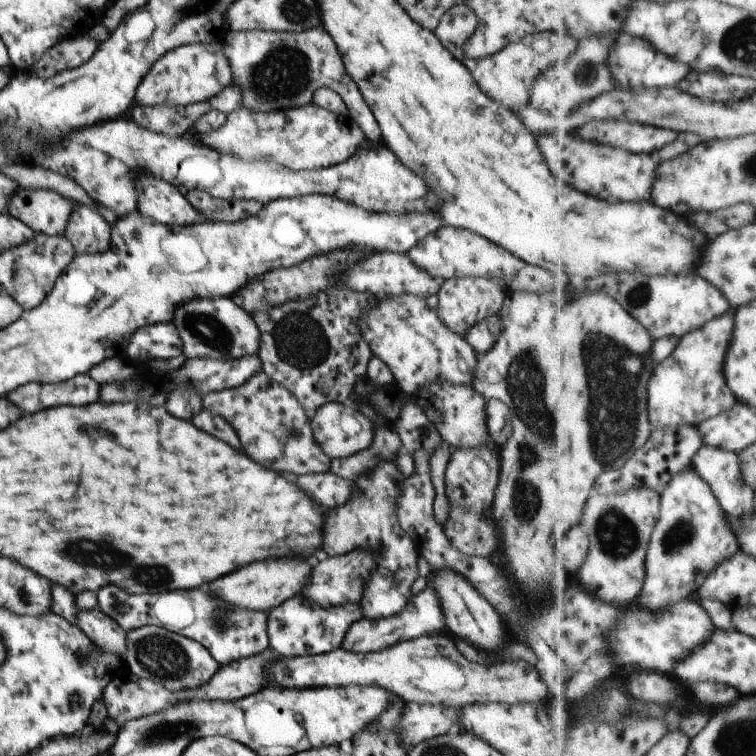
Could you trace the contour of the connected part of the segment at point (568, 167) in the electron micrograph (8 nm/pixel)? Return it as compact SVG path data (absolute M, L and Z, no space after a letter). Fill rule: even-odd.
M548 133L536 136L540 142L540 152L548 162L548 168L554 176L564 180L572 180L574 188L580 188L582 192L588 192L592 196L600 196L604 200L612 202L648 202L652 200L654 180L658 176L660 160L651 154L636 154L616 146L600 146L596 142L582 140L576 134ZM554 144L558 144L558 152L554 152Z

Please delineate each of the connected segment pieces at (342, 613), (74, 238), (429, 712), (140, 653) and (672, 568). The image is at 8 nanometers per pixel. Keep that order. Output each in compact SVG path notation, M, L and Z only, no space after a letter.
M300 593L296 594L267 613L269 648L280 656L288 656L288 658L301 657L304 654L318 655L332 652L334 648L341 648L340 644L348 628L362 616L364 614L359 603L322 608L316 604L308 604L304 596L301 596Z
M80 204L68 218L65 235L74 247L75 256L104 252L112 242L110 224L99 212Z
M406 704L404 712L400 716L400 724L398 724L403 746L410 749L424 740L446 734L452 726L458 728L456 724L460 724L460 714L462 714L462 707L450 710L450 708L442 705Z
M146 625L127 633L126 652L122 655L122 661L128 672L138 678L156 681L156 684L162 684L172 692L196 690L210 682L220 670L218 662L203 644L156 625Z
M697 470L681 472L663 494L663 515L651 540L647 560L648 588L642 602L648 608L666 608L686 598L698 598L700 588L742 546L736 532L728 524L728 514L712 485Z

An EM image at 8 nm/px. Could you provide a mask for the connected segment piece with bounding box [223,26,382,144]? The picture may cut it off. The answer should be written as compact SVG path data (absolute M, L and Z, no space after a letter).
M322 26L289 33L247 30L227 35L223 42L224 54L232 68L232 81L242 92L244 108L256 112L297 108L312 103L313 94L319 88L330 88L342 97L347 113L364 131L365 138L380 144L380 126L376 124L374 113L354 80L348 76L332 36Z

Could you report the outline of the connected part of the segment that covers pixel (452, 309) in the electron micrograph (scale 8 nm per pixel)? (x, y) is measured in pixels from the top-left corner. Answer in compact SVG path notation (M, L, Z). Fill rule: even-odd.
M451 278L441 283L437 292L438 318L442 324L446 324L448 330L454 334L465 336L466 332L478 324L484 322L489 316L499 315L504 302L504 285L502 282L486 280L486 278Z

